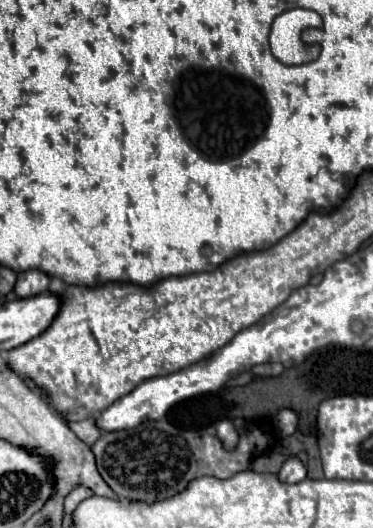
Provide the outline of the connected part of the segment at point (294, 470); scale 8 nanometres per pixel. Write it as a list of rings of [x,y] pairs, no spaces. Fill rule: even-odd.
[[[290,457],[290,459],[284,461],[278,477],[284,483],[298,483],[298,481],[306,479],[306,467],[298,457]]]

